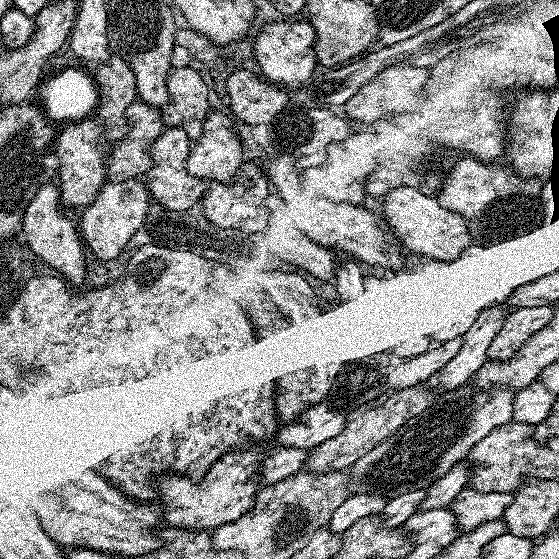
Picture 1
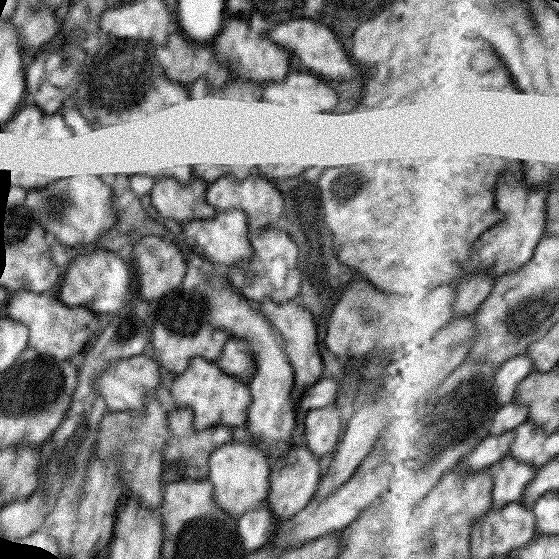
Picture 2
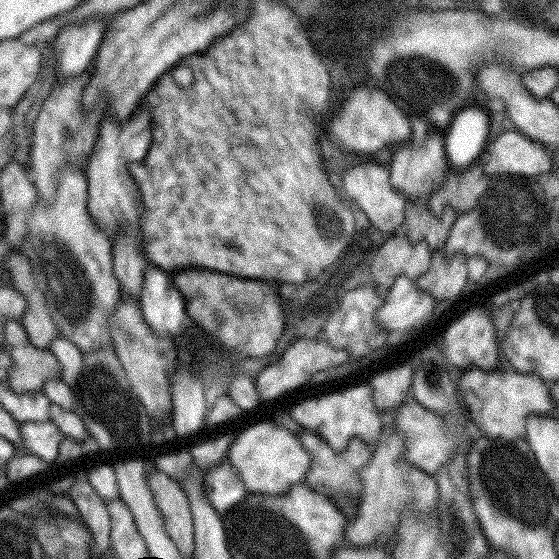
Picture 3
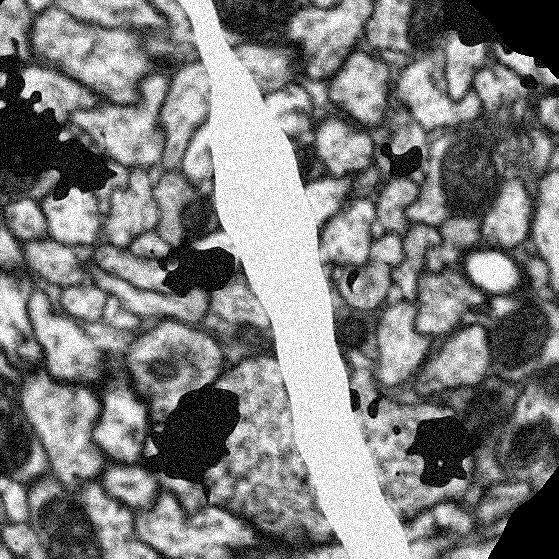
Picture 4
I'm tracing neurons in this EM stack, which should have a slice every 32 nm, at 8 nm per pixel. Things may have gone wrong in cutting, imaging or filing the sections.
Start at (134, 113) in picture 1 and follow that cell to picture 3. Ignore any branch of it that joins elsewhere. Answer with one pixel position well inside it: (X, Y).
(418, 223)

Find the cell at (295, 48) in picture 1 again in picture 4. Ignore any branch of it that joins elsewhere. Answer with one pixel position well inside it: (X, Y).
(360, 87)

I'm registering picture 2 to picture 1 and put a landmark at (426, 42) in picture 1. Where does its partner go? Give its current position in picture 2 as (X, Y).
(83, 401)

